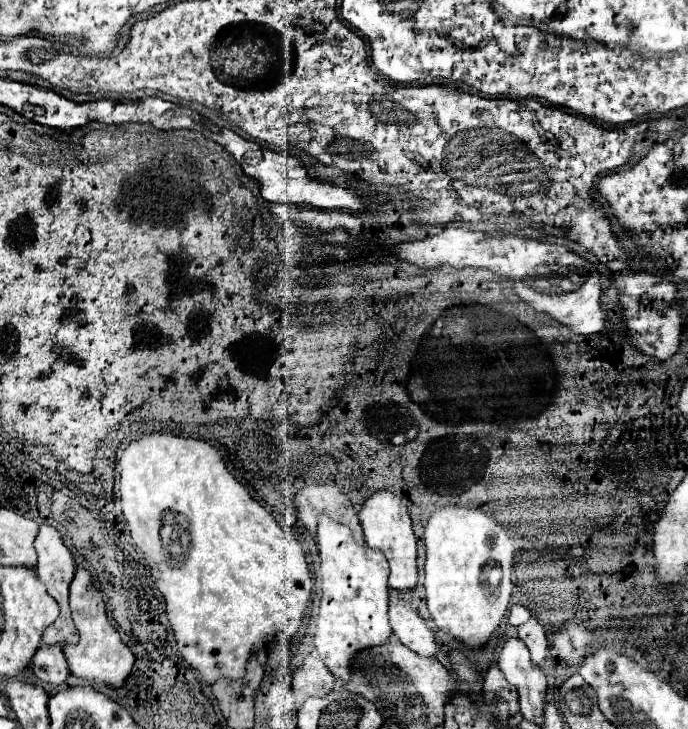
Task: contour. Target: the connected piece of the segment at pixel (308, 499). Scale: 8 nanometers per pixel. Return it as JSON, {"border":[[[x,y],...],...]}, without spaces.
{"border":[[[326,483],[306,485],[296,493],[294,507],[298,511],[298,517],[312,535],[316,535],[316,517],[326,511],[332,519],[348,525],[354,533],[354,539],[360,545],[364,545],[364,533],[358,519],[358,511],[350,503],[348,495],[342,493],[336,485],[326,485]]]}

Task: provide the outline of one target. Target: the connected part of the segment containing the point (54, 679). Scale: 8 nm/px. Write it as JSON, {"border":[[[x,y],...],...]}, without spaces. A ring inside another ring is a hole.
{"border":[[[40,645],[40,649],[34,653],[34,673],[44,683],[60,685],[66,681],[70,669],[68,661],[64,657],[64,651],[60,645]]]}

